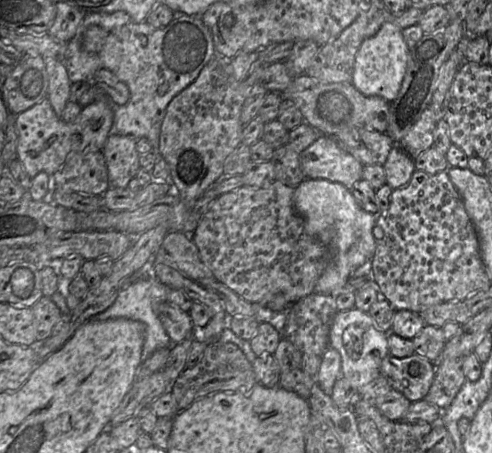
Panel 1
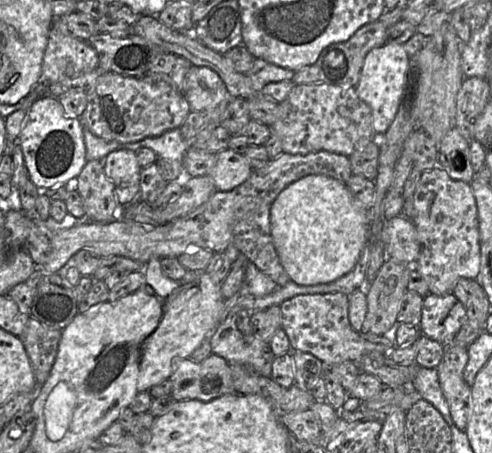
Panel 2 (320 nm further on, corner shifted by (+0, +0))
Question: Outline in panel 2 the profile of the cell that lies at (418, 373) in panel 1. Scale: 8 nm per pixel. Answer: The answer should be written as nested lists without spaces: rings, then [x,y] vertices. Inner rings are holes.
[[[314,293],[296,295],[282,302],[281,329],[289,339],[292,351],[310,353],[327,368],[343,361],[358,363],[362,356],[372,351],[388,354],[395,347],[392,334],[375,335],[355,331],[349,322],[348,296],[342,293]]]

